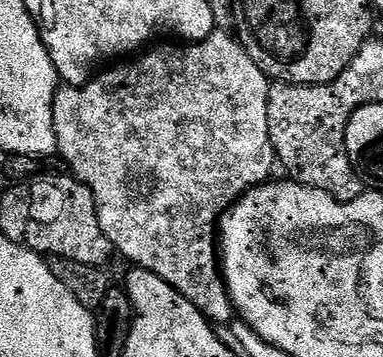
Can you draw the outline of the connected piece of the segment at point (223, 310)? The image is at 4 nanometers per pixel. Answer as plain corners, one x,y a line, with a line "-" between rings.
216,31
198,43
171,44
175,45
163,45
160,49
148,48
138,59
128,60
131,61
128,65
119,65
108,73
100,72
92,76
86,85
69,85
60,88
56,92
53,106
53,123
59,144
57,153
58,156
61,155
67,160
67,165
71,168
68,170
73,176
85,187
89,187
95,200
95,210
97,219
101,223
101,231
105,231
112,250
118,256
120,253
121,256
128,257
132,261
130,263
132,266
148,269
153,271
153,275
165,279
165,283
169,283
181,296
189,299
189,303
193,303
193,307
197,307
197,311
201,311
208,321
219,327
222,325
227,327
232,324
236,311
234,305
231,304
227,282
224,281
221,272
221,261
217,256
217,226
223,214
244,193
249,192
256,185
264,184
272,176
270,175
271,168
276,168
275,148
269,135
269,107
261,109
261,101
259,101
261,89
263,89
263,94
268,95
269,78
261,71
261,67
257,67
257,63
253,63
251,56
244,51
232,34
230,37
227,33

